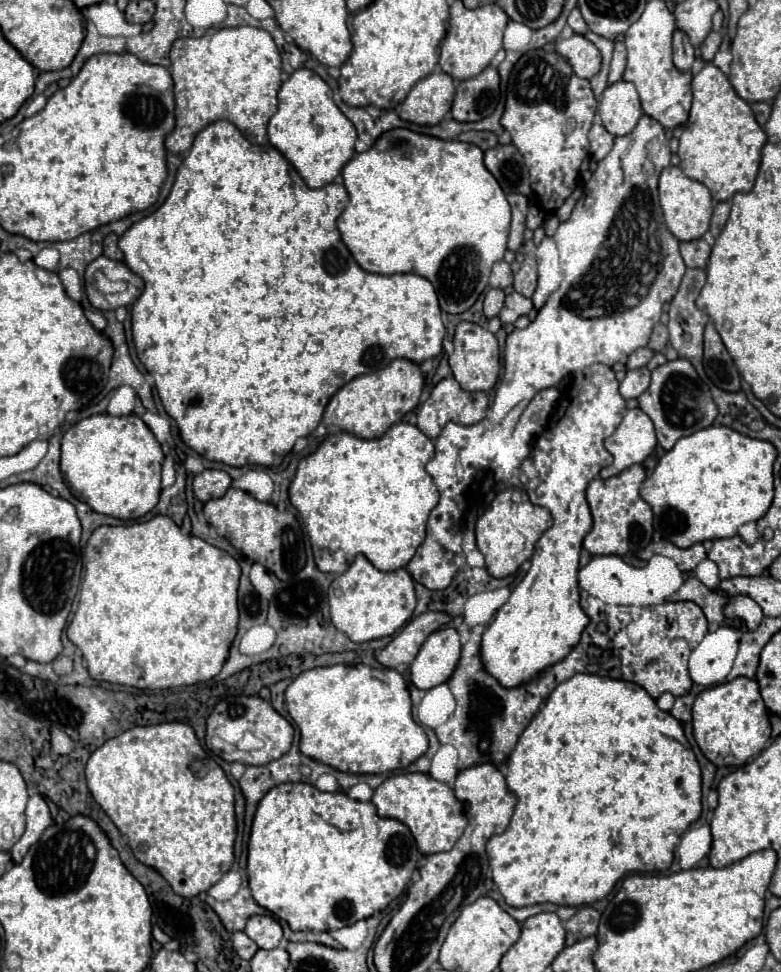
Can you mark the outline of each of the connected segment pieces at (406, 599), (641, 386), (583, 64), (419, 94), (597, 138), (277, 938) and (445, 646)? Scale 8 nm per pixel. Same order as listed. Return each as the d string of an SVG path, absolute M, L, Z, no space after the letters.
M356 555L350 569L332 581L328 589L328 605L332 625L346 633L354 643L382 639L394 635L412 617L416 607L414 581L406 569L384 573L364 555Z
M646 367L626 371L624 381L620 383L620 395L624 399L640 397L640 393L644 393L648 389L648 385L650 385L650 371Z
M572 35L568 39L556 39L554 43L556 47L556 53L560 53L568 63L572 61L572 69L578 77L584 77L584 79L592 79L598 71L600 71L600 51L594 47L594 43L590 43L584 35Z
M434 71L428 77L420 79L400 105L400 117L418 125L436 125L440 123L454 99L454 79L444 71Z
M600 123L592 125L592 129L588 131L588 139L590 139L590 157L594 161L604 159L604 155L608 155L614 143L614 135L610 135Z
M254 915L248 919L244 933L260 949L276 949L282 945L282 927L270 915Z
M452 627L438 629L426 637L420 647L420 653L410 665L412 683L418 689L436 687L436 683L444 683L456 669L460 659L460 637Z

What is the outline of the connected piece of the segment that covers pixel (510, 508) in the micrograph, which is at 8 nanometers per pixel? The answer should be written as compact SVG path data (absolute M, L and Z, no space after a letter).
M506 489L496 495L490 507L476 523L476 543L482 555L486 557L486 569L492 577L512 575L524 561L532 557L534 545L540 535L552 525L550 511L528 501L526 491Z

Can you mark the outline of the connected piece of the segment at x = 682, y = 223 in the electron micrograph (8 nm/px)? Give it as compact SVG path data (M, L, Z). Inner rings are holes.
M666 167L660 173L660 185L658 185L658 193L660 193L660 205L662 205L662 213L664 213L664 221L666 227L670 229L670 233L680 239L680 241L692 241L692 239L700 239L710 225L710 217L712 217L712 197L708 187L704 187L702 183L688 179L680 167Z

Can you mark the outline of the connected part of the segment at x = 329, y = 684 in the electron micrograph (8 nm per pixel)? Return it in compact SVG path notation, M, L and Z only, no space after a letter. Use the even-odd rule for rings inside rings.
M330 665L302 671L286 689L286 709L300 729L300 751L348 773L390 773L406 769L428 749L428 735L412 719L412 701L402 675L368 665Z

